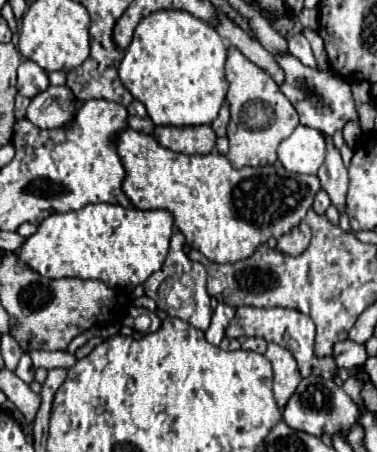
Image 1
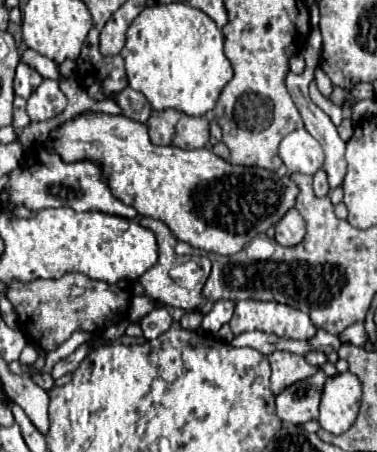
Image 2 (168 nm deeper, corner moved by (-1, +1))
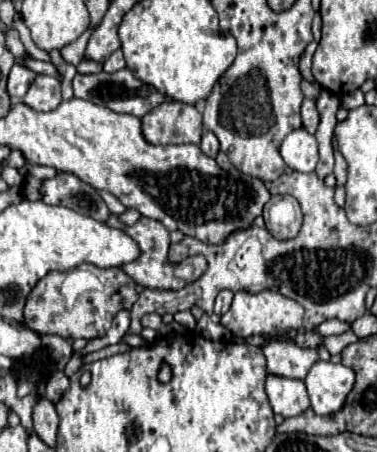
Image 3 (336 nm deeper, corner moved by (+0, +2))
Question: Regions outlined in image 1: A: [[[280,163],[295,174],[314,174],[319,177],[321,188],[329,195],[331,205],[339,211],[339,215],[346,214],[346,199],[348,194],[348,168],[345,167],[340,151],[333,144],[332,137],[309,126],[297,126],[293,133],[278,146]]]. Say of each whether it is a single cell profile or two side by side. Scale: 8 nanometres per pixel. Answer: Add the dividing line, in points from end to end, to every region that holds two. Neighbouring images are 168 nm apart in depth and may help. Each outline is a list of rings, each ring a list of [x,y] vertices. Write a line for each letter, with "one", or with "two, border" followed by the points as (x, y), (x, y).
A: two, border (326, 137), (325, 158), (316, 174)

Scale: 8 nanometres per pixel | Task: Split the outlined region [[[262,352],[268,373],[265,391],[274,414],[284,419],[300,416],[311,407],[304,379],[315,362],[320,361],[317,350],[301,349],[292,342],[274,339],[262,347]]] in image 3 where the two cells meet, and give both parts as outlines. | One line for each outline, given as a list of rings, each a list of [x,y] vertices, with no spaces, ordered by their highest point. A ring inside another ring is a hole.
[[[272,340],[262,347],[268,375],[304,380],[315,362],[320,361],[317,350],[301,349],[292,342]]]
[[[267,375],[265,391],[274,414],[284,419],[300,416],[311,407],[304,380]]]

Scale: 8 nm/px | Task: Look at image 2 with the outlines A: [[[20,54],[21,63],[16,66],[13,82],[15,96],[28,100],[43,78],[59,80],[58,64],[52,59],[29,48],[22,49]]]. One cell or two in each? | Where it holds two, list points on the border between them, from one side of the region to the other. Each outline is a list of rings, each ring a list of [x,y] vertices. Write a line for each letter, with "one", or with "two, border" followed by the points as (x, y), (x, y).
A: two, border (21, 62), (23, 61), (34, 68), (43, 77)

